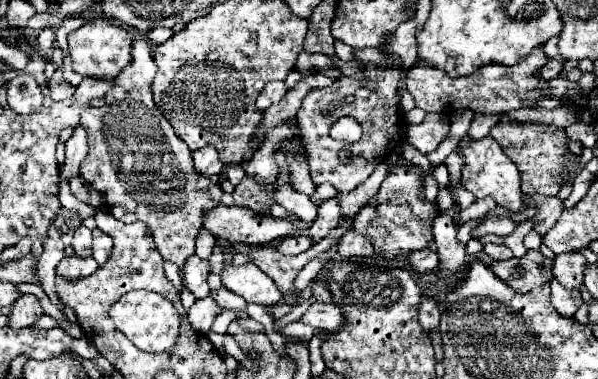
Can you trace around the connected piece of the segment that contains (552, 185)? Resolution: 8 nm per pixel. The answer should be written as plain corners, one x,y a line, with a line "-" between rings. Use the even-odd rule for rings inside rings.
503,120
491,128
491,136
499,142
503,152
515,162
521,174
521,190
525,194
545,194
545,196
557,196
559,186
563,184
561,174
565,172
561,160
563,154
567,154
567,142
563,142
563,130
549,126
551,132
547,132
547,126
543,124
519,124
513,120

